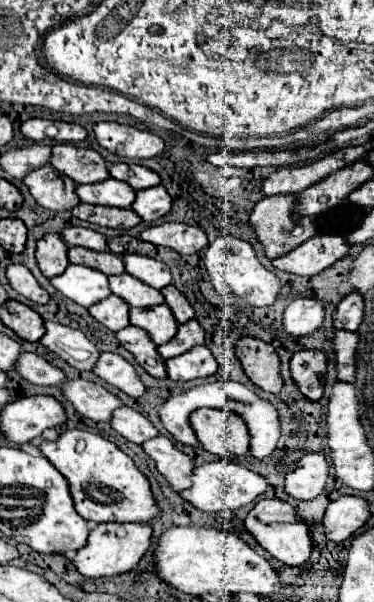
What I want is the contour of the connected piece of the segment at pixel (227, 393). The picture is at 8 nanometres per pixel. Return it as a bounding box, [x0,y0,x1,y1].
[161,381,281,459]

